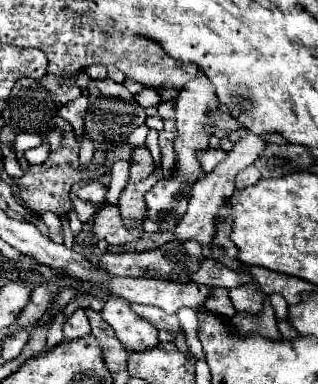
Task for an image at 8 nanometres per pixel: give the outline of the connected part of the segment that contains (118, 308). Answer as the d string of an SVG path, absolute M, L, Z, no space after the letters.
M110 298L102 310L102 318L112 326L116 338L128 352L142 352L158 346L158 330L140 320L124 298Z

